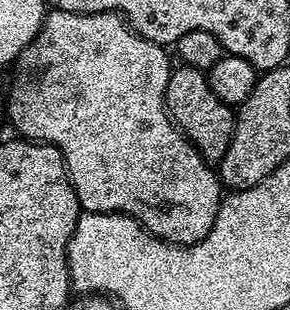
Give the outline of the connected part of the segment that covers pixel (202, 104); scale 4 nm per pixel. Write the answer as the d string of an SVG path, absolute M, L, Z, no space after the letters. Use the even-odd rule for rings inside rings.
M184 64L178 67L178 70L176 67L169 72L165 89L165 108L169 111L169 116L178 130L205 157L205 161L210 164L219 164L231 144L235 121L234 107L219 100L219 96L211 92L206 71L196 70Z

